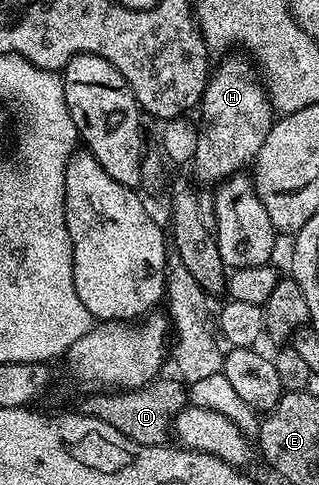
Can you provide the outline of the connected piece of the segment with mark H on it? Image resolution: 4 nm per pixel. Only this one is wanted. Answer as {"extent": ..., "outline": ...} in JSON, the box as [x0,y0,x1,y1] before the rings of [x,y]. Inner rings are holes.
{"extent":[193,55,273,182],"outline":[[[242,55],[231,56],[210,73],[203,99],[198,105],[197,152],[193,161],[195,176],[199,180],[222,182],[228,176],[242,173],[252,163],[265,142],[273,123],[273,109],[266,91],[257,79],[250,59]]]}

